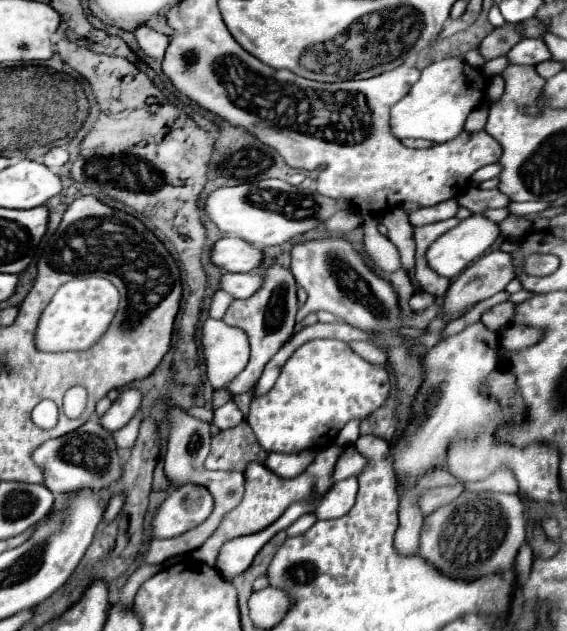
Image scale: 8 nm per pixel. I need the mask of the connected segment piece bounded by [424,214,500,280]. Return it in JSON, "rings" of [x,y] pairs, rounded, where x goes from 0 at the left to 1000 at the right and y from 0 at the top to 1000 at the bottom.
{"rings":[[[832,339],[829,345],[815,349],[804,361],[790,365],[790,368],[780,371],[776,377],[769,377],[765,387],[755,390],[755,396],[751,396],[748,406],[751,406],[755,422],[758,422],[772,437],[797,444],[797,441],[804,441],[818,425],[825,425],[840,409],[847,409],[847,406],[868,390],[868,384],[871,384],[878,374],[882,374],[882,365],[878,365],[878,358],[875,358],[871,352],[857,349],[854,342]]]}

